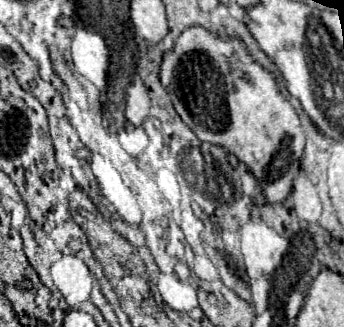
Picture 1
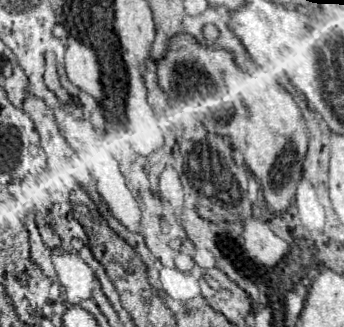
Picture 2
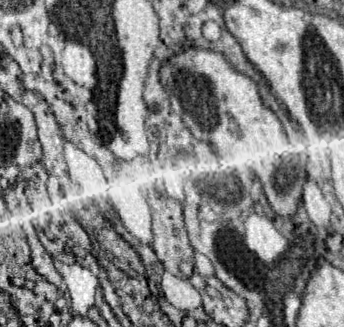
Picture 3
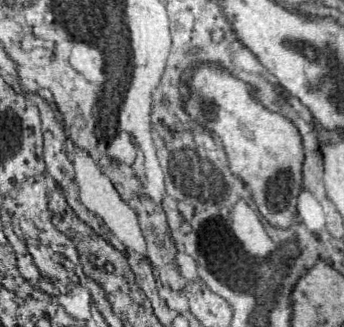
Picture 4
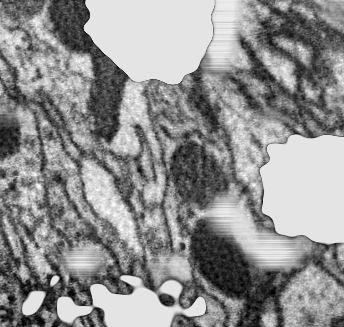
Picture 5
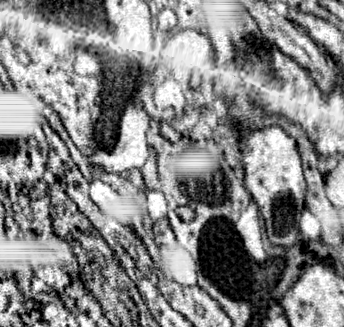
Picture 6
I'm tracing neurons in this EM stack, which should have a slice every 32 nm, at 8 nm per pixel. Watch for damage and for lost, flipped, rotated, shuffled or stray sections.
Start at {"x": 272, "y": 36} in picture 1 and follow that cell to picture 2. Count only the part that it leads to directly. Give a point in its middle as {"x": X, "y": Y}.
{"x": 328, "y": 53}

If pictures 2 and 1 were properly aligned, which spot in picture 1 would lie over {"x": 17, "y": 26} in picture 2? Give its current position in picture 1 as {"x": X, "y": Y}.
{"x": 17, "y": 16}

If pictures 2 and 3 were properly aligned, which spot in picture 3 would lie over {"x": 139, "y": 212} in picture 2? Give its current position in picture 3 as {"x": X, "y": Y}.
{"x": 148, "y": 214}

